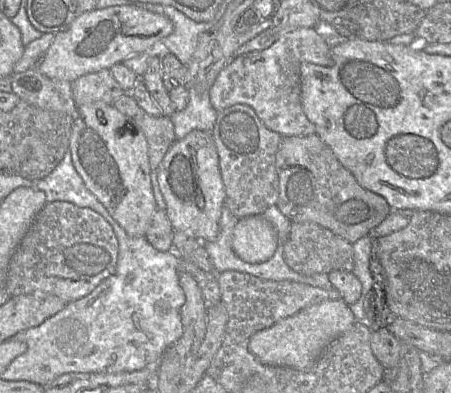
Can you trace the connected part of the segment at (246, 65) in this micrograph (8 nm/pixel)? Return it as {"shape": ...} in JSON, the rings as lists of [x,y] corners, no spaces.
{"shape":[[[314,28],[294,29],[267,49],[237,56],[211,86],[210,103],[217,112],[235,104],[246,104],[269,130],[282,137],[315,134],[315,126],[304,113],[301,102],[300,68],[303,63],[332,64],[331,47]]]}

